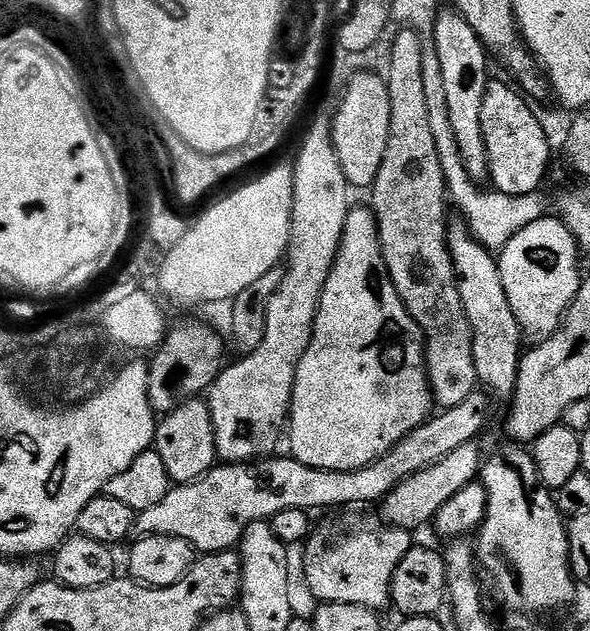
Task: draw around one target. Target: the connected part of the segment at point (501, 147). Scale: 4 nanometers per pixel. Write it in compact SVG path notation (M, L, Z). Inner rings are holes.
M488 82L485 101L481 101L481 133L485 137L491 170L489 183L494 190L506 195L533 195L540 190L547 175L551 143L538 117L531 112L532 104L510 82L507 83Z

